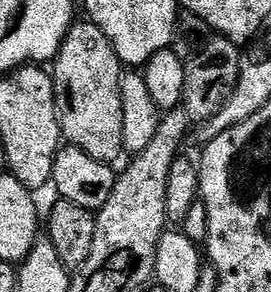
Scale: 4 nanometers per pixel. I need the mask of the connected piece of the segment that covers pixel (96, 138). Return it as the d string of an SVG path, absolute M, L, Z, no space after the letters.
M90 21L83 22L73 22L68 28L68 35L54 60L54 83L61 96L68 95L66 135L72 138L69 140L90 153L90 157L103 163L112 163L124 151L124 114L120 100L122 64L111 43L101 35L99 29Z

